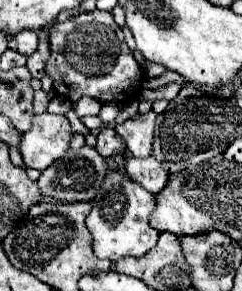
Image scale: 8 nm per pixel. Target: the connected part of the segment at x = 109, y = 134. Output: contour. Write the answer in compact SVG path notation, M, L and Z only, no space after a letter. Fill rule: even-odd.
M101 128L99 134L97 134L97 152L101 156L111 156L111 154L117 154L121 150L125 150L125 144L123 140L117 136L117 132L113 128Z

